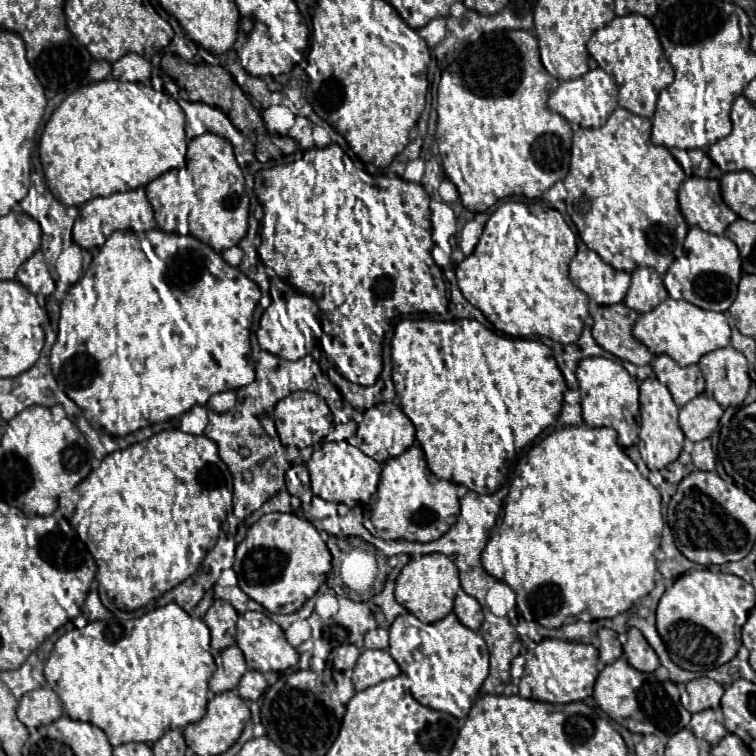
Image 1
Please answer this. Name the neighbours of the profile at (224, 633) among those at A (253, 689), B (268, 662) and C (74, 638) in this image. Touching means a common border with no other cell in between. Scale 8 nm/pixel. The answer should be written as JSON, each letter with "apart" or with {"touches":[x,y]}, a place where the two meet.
{"A":"apart","B":{"touches":[235,630]},"C":{"touches":[205,623]}}

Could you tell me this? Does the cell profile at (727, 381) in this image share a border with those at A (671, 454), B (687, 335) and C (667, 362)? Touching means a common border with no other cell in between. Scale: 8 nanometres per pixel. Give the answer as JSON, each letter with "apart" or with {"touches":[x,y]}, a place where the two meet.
{"A":"apart","B":{"touches":[711,351]},"C":{"touches":[703,377]}}

